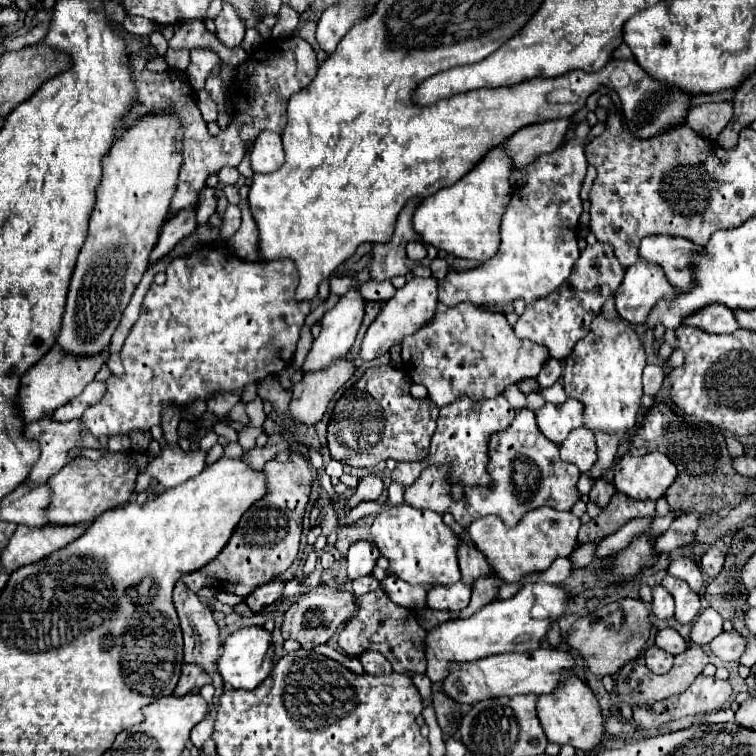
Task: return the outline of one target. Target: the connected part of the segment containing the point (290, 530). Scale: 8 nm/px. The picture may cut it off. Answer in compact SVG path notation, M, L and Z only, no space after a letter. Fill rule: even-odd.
M292 453L286 463L278 463L274 459L268 461L264 465L264 475L266 475L266 495L242 515L230 541L218 553L218 557L208 565L204 565L202 569L182 577L182 581L192 591L198 591L206 585L214 587L216 591L230 591L246 597L260 583L272 581L292 565L296 549L300 545L302 515L312 487L310 467L304 455Z

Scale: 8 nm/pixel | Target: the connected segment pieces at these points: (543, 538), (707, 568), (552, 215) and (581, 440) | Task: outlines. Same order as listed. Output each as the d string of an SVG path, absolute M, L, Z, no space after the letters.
M538 507L526 513L516 527L506 527L500 517L476 519L470 527L470 539L476 549L484 553L492 571L506 583L516 583L520 577L532 571L546 571L556 557L568 557L576 547L576 533L580 529L580 519L566 511L556 511L552 507Z
M710 547L700 559L700 567L710 579L714 579L720 573L722 565L724 565L724 553L720 547Z
M588 119L580 121L574 129L574 137L568 139L566 145L552 153L544 153L522 167L526 181L514 189L512 201L500 219L498 253L474 269L462 273L450 269L448 277L438 283L438 299L444 305L468 301L478 307L494 309L512 305L518 299L532 305L566 283L580 253L576 243L576 225L582 213L580 187L588 169L584 145L590 129Z
M580 427L570 431L570 435L560 443L560 457L580 471L588 471L596 461L596 443L592 431Z

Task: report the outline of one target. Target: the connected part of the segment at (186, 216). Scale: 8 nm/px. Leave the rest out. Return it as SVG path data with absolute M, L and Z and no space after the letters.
M194 207L190 211L180 211L180 215L176 215L176 219L170 219L168 223L164 223L158 243L150 253L150 267L158 259L166 257L184 237L192 235L194 229L196 229L196 209Z

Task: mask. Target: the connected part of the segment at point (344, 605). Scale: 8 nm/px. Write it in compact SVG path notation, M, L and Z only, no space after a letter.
M324 585L316 587L310 593L296 599L288 607L288 611L284 613L284 621L282 621L282 637L296 639L302 645L302 649L312 649L320 643L326 643L334 635L338 625L352 617L354 601L356 601L356 597L350 593L342 593L332 587L324 587Z

